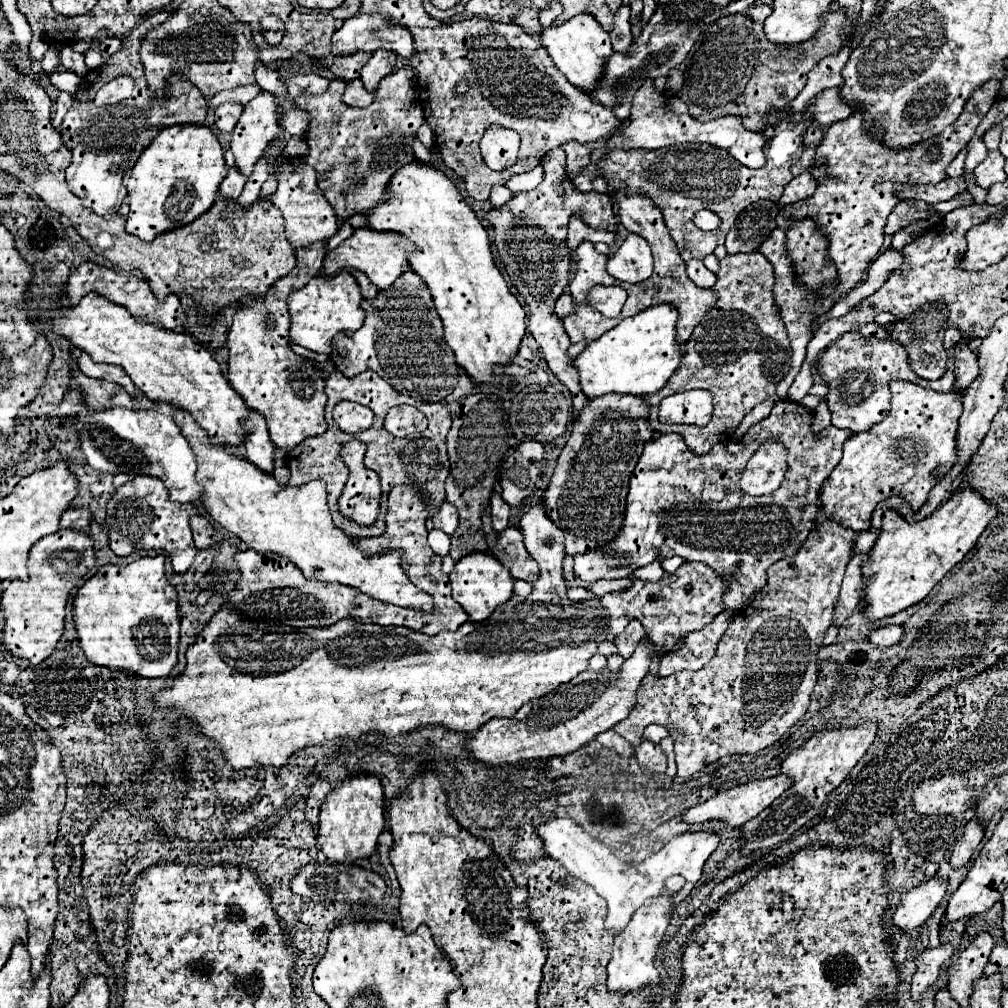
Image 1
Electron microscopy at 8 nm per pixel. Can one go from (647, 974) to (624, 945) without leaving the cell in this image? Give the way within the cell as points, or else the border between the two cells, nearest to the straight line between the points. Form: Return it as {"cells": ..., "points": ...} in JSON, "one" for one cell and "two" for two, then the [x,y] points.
{"cells":"one","points":[[632,961]]}

